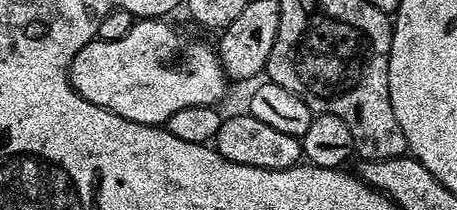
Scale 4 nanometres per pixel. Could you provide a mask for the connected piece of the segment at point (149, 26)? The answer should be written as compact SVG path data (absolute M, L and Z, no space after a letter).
M144 18L137 20L133 24L133 28L129 28L129 32L125 36L121 36L121 40L96 40L85 44L85 48L81 48L77 52L77 56L73 56L71 61L71 86L85 100L89 100L89 104L97 104L101 108L105 108L109 112L113 112L117 116L121 116L125 120L133 120L137 124L145 124L146 126L163 126L169 120L169 116L173 116L173 112L181 112L181 108L189 108L190 106L215 106L223 98L223 93L227 90L229 79L223 73L223 66L219 63L218 53L214 49L211 50L203 42L198 42L195 38L190 38L187 34L182 34L175 26L170 26L170 21L162 18Z

